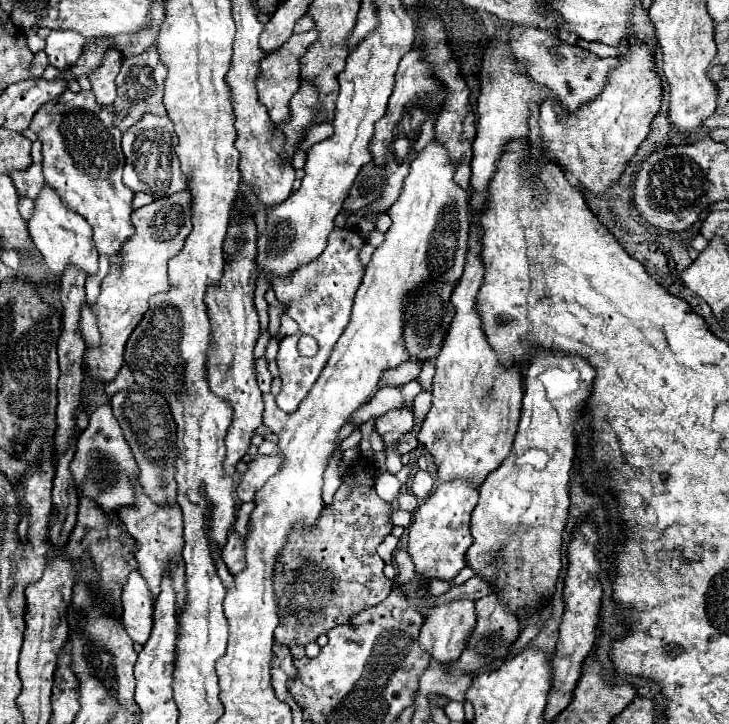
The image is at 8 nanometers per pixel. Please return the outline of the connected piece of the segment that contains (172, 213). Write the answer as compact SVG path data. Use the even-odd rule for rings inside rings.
M191 190L177 192L173 196L155 200L131 214L135 220L135 234L121 248L121 256L111 260L111 270L101 282L101 294L97 304L93 304L93 314L99 320L101 330L101 348L87 348L85 364L89 366L95 380L109 382L115 378L123 366L125 342L141 322L143 314L149 308L149 298L169 290L167 282L167 262L181 252L185 238L191 232ZM121 262L123 270L117 272L115 264Z

